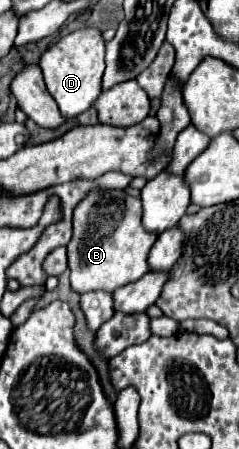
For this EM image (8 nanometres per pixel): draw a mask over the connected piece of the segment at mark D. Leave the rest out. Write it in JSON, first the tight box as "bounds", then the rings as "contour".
{"bounds":[39,28,105,120],"contour":[[[95,28],[75,30],[67,34],[49,50],[45,50],[45,54],[41,56],[39,66],[43,70],[47,90],[55,98],[65,120],[85,112],[101,94],[101,76],[105,70],[103,56],[105,56],[105,42],[101,38],[101,32]]]}

